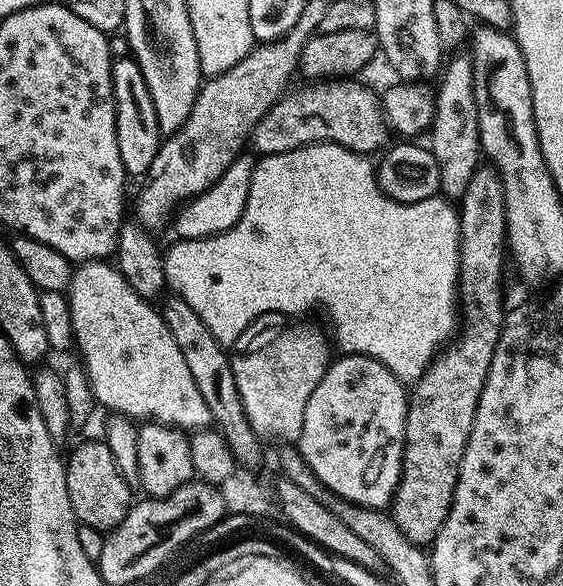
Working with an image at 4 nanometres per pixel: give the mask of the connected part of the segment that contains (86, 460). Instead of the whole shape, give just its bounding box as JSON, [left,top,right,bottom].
[65,441,131,533]

